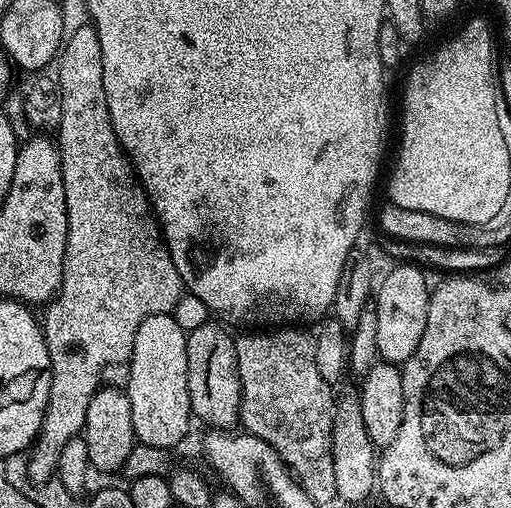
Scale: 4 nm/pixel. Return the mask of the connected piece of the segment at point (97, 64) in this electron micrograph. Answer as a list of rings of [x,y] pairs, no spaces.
[[[93,24],[80,26],[80,30],[65,37],[56,63],[60,94],[56,113],[56,143],[68,210],[68,242],[64,254],[62,285],[53,300],[45,305],[46,320],[44,316],[41,321],[50,355],[50,389],[42,429],[32,445],[26,466],[27,477],[31,481],[34,479],[38,486],[55,479],[61,451],[69,439],[85,429],[88,402],[92,402],[103,383],[102,371],[113,364],[125,365],[134,349],[140,322],[156,314],[173,313],[176,302],[180,302],[184,295],[184,285],[176,270],[176,262],[172,262],[170,251],[166,249],[166,241],[162,238],[162,230],[151,209],[146,191],[138,182],[133,164],[122,151],[122,143],[116,138],[116,130],[110,121],[104,94],[104,62],[100,54],[100,38]]]

